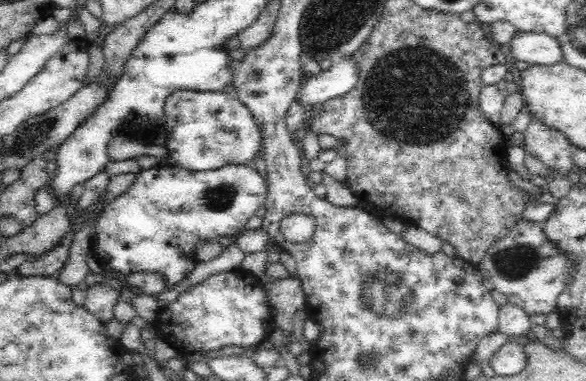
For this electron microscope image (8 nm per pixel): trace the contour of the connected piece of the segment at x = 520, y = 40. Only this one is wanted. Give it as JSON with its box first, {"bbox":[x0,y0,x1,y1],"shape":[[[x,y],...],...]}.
{"bbox":[507,31,564,66],"shape":[[[518,31],[507,50],[510,62],[523,60],[533,65],[551,66],[564,62],[561,45],[555,37],[533,31]]]}

